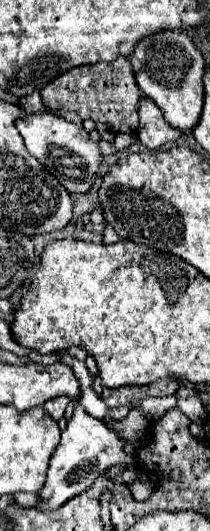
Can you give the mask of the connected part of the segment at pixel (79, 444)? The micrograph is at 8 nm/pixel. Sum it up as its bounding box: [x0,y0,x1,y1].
[36,404,134,514]

